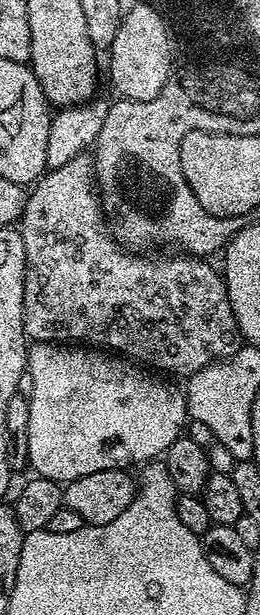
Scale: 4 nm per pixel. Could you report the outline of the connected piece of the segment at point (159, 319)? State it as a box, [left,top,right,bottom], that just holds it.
[18,155,242,375]

